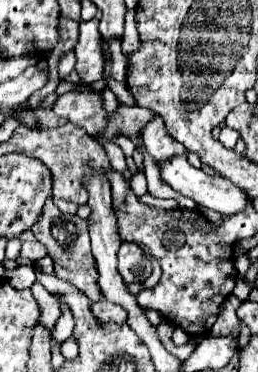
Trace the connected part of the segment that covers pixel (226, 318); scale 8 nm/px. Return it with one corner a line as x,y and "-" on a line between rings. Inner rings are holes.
235,295
227,297
227,301
223,301
223,309
219,311
219,317
211,329
209,335
221,335
221,337
239,337
239,329
241,329
241,321
235,315
235,307
241,305
241,299
237,299

